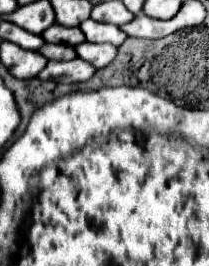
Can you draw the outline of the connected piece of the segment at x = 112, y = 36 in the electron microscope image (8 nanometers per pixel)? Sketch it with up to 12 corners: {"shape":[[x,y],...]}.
{"shape":[[83,21],[81,31],[91,43],[119,47],[127,35],[117,25]]}

